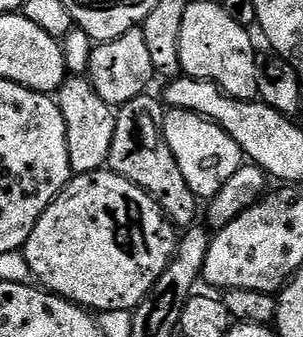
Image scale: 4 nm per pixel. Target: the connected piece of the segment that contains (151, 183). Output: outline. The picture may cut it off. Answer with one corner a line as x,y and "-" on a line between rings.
143,96
137,98
136,100
132,100
128,104
124,104
121,108
117,111
116,117
114,119
114,123
116,124
116,132
112,136
112,152
110,153
110,161
108,163
109,169
113,170
115,174
119,174
120,176
124,176
131,182
132,184
136,184
140,187
141,190
144,192
148,192
156,199
158,202
159,208
166,214
167,218
170,219
171,222
174,223
175,227
178,228
189,228
195,225
196,219
194,218
197,216
199,217
200,214
200,199
196,197
196,195
192,192
192,188
188,188
188,180
184,180
184,172
180,172
180,164
176,164
176,156
172,156
172,148
168,148
168,144
166,143
166,138
162,135
162,124
160,119
163,117
164,110
163,107
160,105
158,107
158,102
154,98
150,98
151,96

